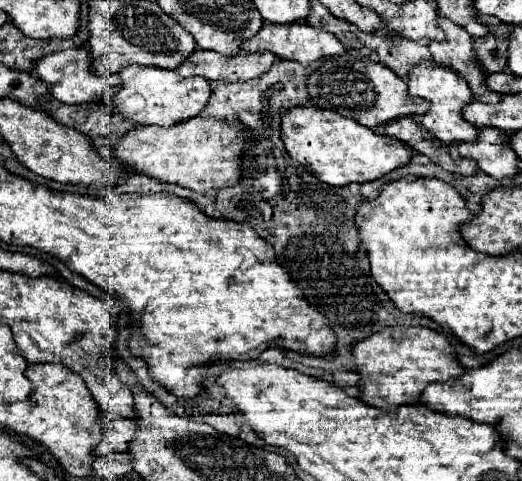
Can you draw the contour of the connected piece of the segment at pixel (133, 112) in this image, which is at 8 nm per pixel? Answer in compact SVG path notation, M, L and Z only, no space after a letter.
M126 66L126 70L120 72L120 78L124 86L118 88L112 102L126 118L134 118L134 122L142 126L156 124L170 128L186 122L204 110L212 94L212 86L204 78L182 78L176 70L158 70L154 66Z

